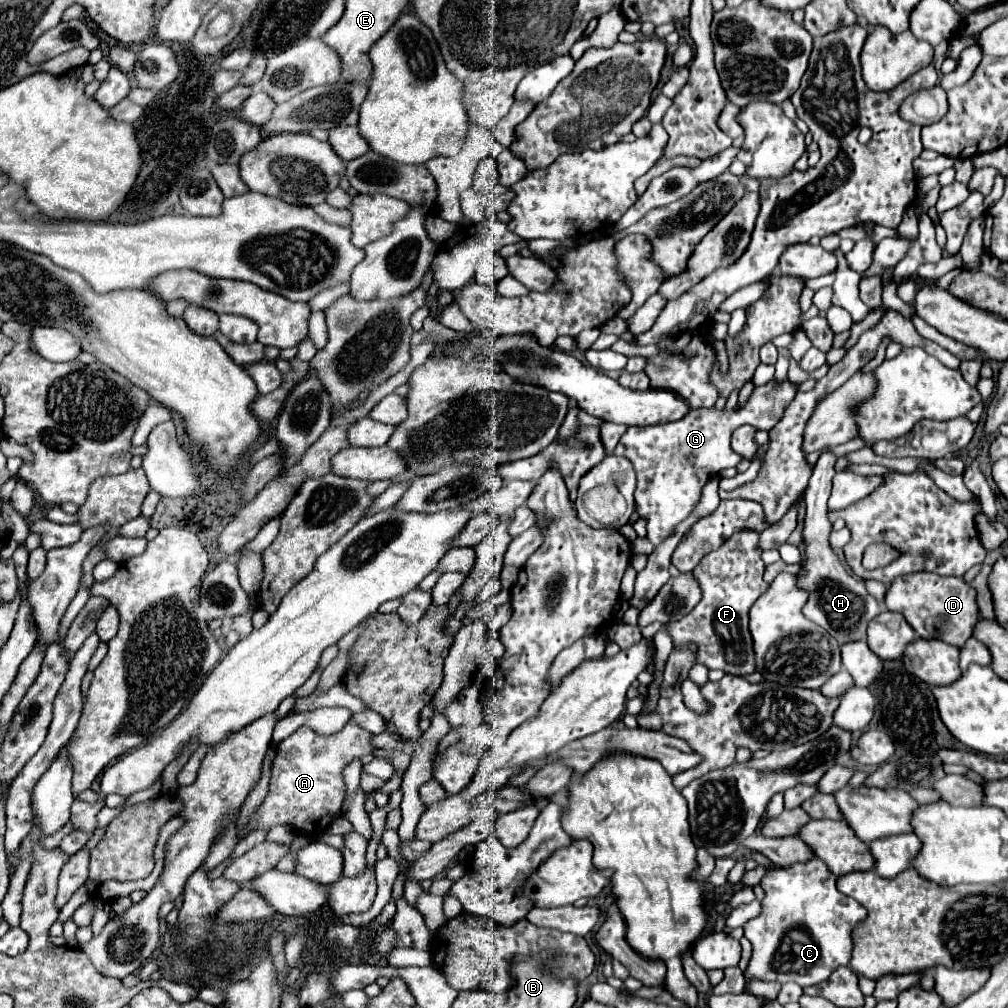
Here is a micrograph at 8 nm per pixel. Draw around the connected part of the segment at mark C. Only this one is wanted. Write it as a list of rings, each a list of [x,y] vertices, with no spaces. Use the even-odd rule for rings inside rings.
[[[813,857],[805,863],[773,869],[761,879],[765,899],[759,917],[743,925],[745,937],[753,945],[745,979],[797,983],[801,987],[819,985],[831,971],[849,965],[853,951],[853,931],[867,919],[867,909],[835,887],[837,877],[829,867]]]

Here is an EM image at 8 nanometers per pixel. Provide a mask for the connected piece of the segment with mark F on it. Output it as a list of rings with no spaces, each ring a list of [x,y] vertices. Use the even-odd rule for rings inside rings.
[[[739,531],[717,551],[707,553],[695,567],[693,577],[703,591],[703,599],[695,609],[677,623],[671,623],[675,645],[695,641],[699,645],[697,663],[709,669],[721,669],[731,675],[749,675],[755,671],[755,651],[749,633],[749,609],[767,591],[763,581],[765,565],[761,561],[759,535],[755,531]]]

